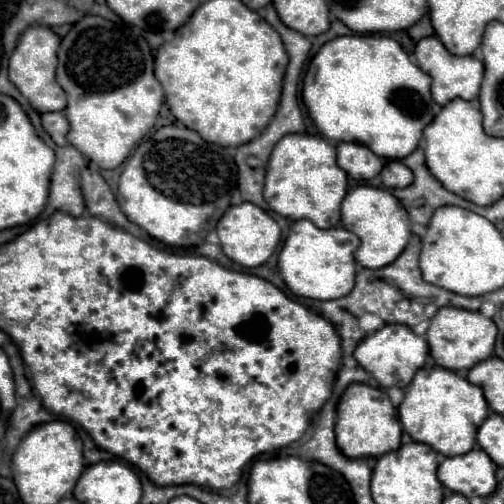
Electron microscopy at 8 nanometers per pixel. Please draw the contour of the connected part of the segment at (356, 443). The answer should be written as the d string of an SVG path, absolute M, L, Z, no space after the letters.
M351 384L337 406L337 422L335 422L335 440L337 448L345 452L345 456L353 458L369 458L369 456L383 456L385 452L397 450L401 446L401 426L399 426L397 408L391 404L389 396L373 388L369 384Z

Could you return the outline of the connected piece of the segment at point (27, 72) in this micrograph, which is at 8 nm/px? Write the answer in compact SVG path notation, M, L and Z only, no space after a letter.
M31 26L21 34L19 44L9 60L9 80L19 88L19 92L31 102L31 106L37 112L55 112L67 106L65 92L55 80L57 48L59 48L59 36L51 28Z

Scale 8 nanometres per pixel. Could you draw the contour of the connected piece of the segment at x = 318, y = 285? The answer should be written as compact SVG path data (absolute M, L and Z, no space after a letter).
M297 220L285 242L283 248L279 252L279 272L281 278L285 280L287 288L295 294L295 296L303 296L303 298L313 298L313 300L335 300L335 298L343 298L347 296L353 286L355 286L355 258L353 252L357 250L359 240L353 232L345 230L345 228L329 228L329 230L321 230L317 228L311 220Z

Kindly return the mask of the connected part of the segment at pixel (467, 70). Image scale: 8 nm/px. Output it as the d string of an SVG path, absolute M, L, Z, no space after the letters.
M427 36L417 42L415 46L415 58L423 72L427 72L433 78L431 92L433 100L441 106L445 106L453 98L463 100L475 100L479 96L481 80L483 80L483 62L475 56L453 56L437 36Z

